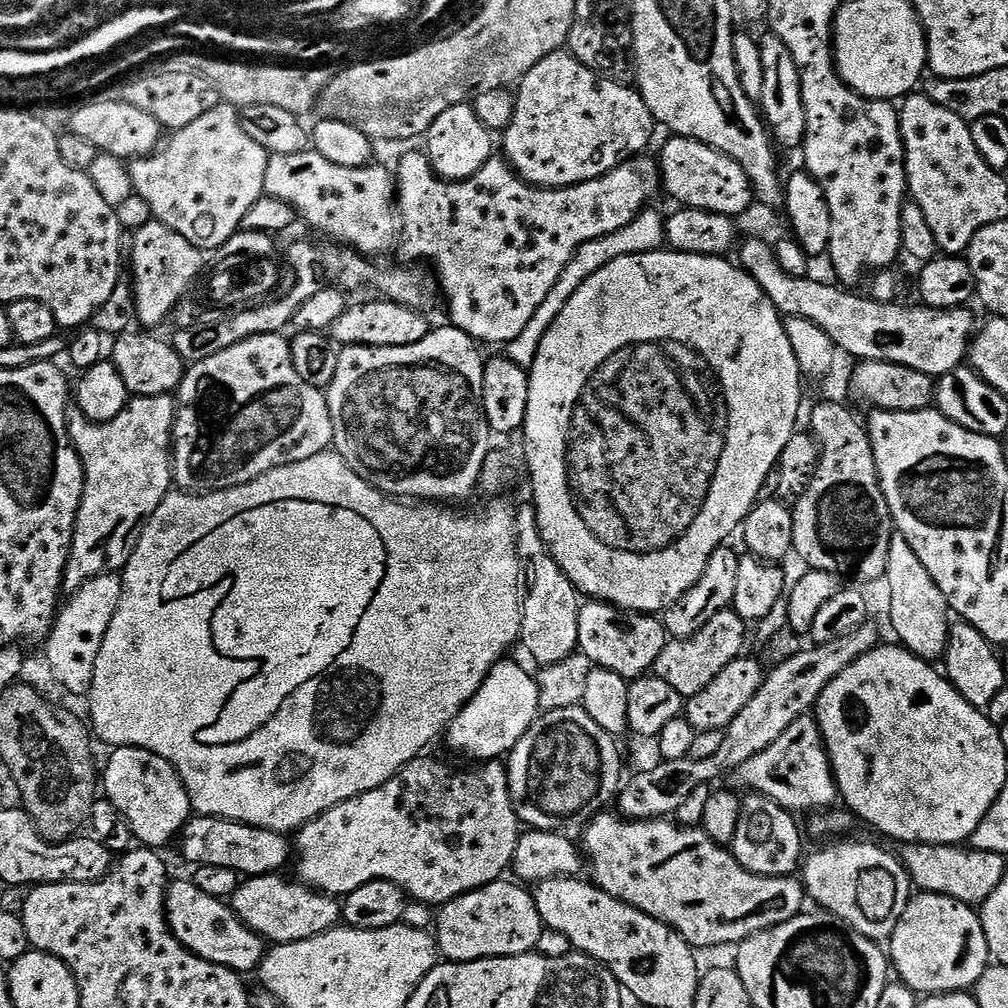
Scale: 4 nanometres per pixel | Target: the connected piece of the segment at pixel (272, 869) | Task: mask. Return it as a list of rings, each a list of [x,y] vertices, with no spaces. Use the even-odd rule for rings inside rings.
[[[197,815],[189,819],[182,833],[184,840],[184,856],[192,864],[201,864],[204,870],[217,870],[225,868],[228,872],[241,872],[241,877],[266,876],[281,871],[280,867],[288,860],[288,848],[290,852],[290,840],[287,835],[272,832],[268,828],[255,828],[252,824],[240,824],[236,820],[222,820],[214,816]]]

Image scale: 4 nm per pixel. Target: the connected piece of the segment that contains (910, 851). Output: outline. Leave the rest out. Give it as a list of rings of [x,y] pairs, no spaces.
[[[901,843],[898,855],[913,885],[921,893],[949,896],[969,906],[983,905],[1006,878],[1005,857],[999,852],[983,852],[971,846],[954,844]]]

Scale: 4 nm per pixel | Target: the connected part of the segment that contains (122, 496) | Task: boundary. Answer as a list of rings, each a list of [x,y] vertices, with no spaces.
[[[171,395],[138,396],[126,405],[118,418],[105,424],[85,420],[79,410],[69,415],[68,432],[84,464],[84,500],[76,515],[72,552],[64,571],[62,588],[65,593],[75,594],[87,580],[105,576],[107,572],[119,573],[130,562],[140,541],[141,525],[154,510],[158,510],[174,484],[174,425],[177,411],[177,401]]]

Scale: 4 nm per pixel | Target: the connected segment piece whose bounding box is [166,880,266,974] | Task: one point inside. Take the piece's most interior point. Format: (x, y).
(210, 929)

